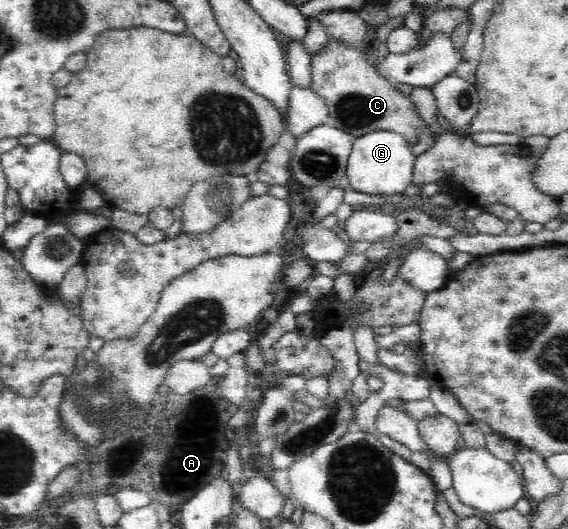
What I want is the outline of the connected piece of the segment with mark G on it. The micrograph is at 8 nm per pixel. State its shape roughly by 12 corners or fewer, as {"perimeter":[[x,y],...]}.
{"perimeter":[[391,131],[354,138],[348,184],[403,193],[414,179],[406,138]]}

